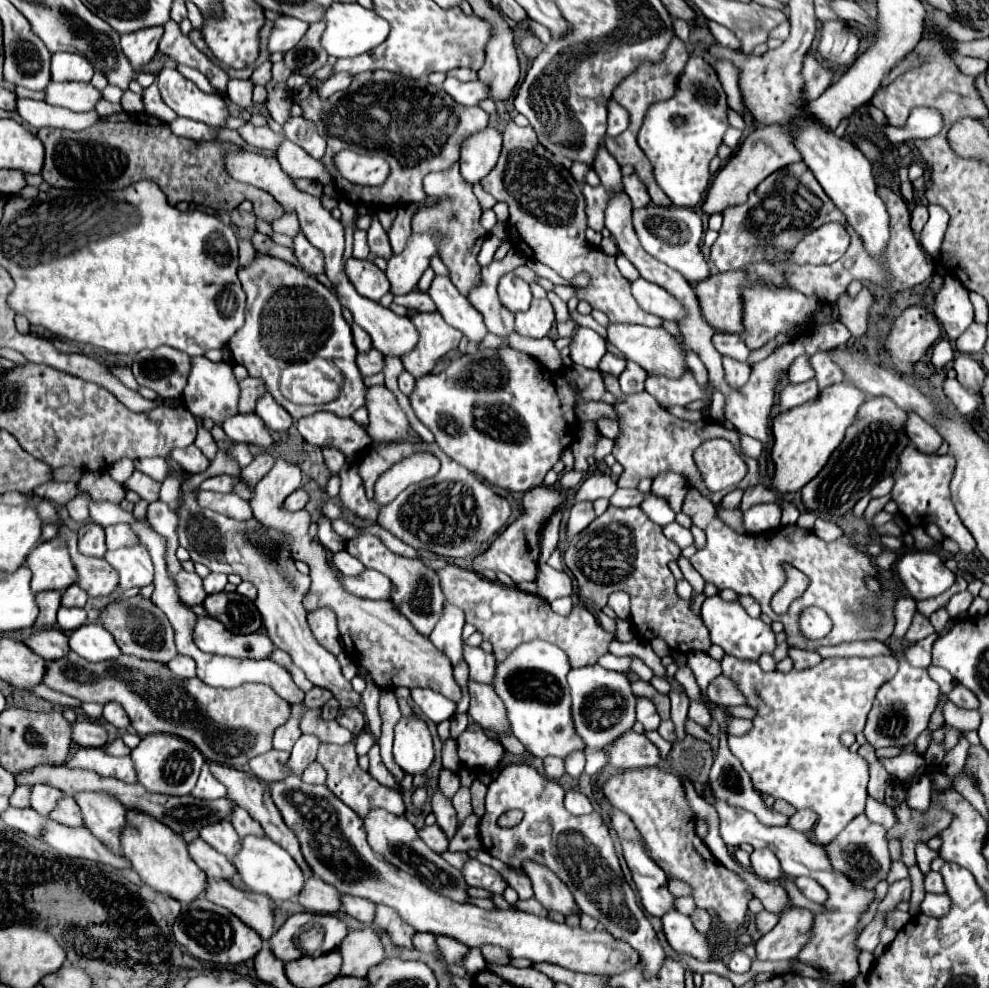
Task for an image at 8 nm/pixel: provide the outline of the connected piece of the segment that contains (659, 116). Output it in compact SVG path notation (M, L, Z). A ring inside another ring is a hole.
M691 55L687 61L687 67L685 67L685 73L677 83L677 95L669 101L653 103L649 107L645 121L643 121L643 127L639 131L639 137L637 137L639 147L645 151L645 155L649 157L649 161L655 169L655 179L657 179L659 187L669 195L673 205L695 207L703 199L703 193L705 193L709 179L711 179L709 161L717 155L717 147L723 143L723 133L727 127L729 127L729 123L727 123L727 97L725 97L725 91L719 83L719 77L713 71L713 67L707 65L701 57ZM683 115L685 115L685 123L673 125L673 117L683 117Z

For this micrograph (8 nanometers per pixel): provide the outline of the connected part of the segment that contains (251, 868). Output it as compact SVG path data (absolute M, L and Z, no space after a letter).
M245 837L241 841L241 853L233 859L233 865L237 867L239 875L243 877L243 883L255 891L255 893L265 893L273 901L285 901L297 897L301 893L305 879L301 875L299 865L293 861L293 857L273 843L269 837Z

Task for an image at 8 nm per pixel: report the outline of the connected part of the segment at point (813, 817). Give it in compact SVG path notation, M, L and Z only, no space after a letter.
M799 809L793 817L791 817L791 827L797 829L797 831L811 831L813 825L817 823L817 813L813 813L813 809Z

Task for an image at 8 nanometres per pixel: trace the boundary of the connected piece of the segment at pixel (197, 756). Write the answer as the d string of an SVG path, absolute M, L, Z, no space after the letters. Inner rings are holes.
M165 733L145 735L141 743L131 751L131 757L135 761L139 783L147 791L163 795L189 795L197 783L201 765L205 763L201 751L193 743L177 735L165 735Z

